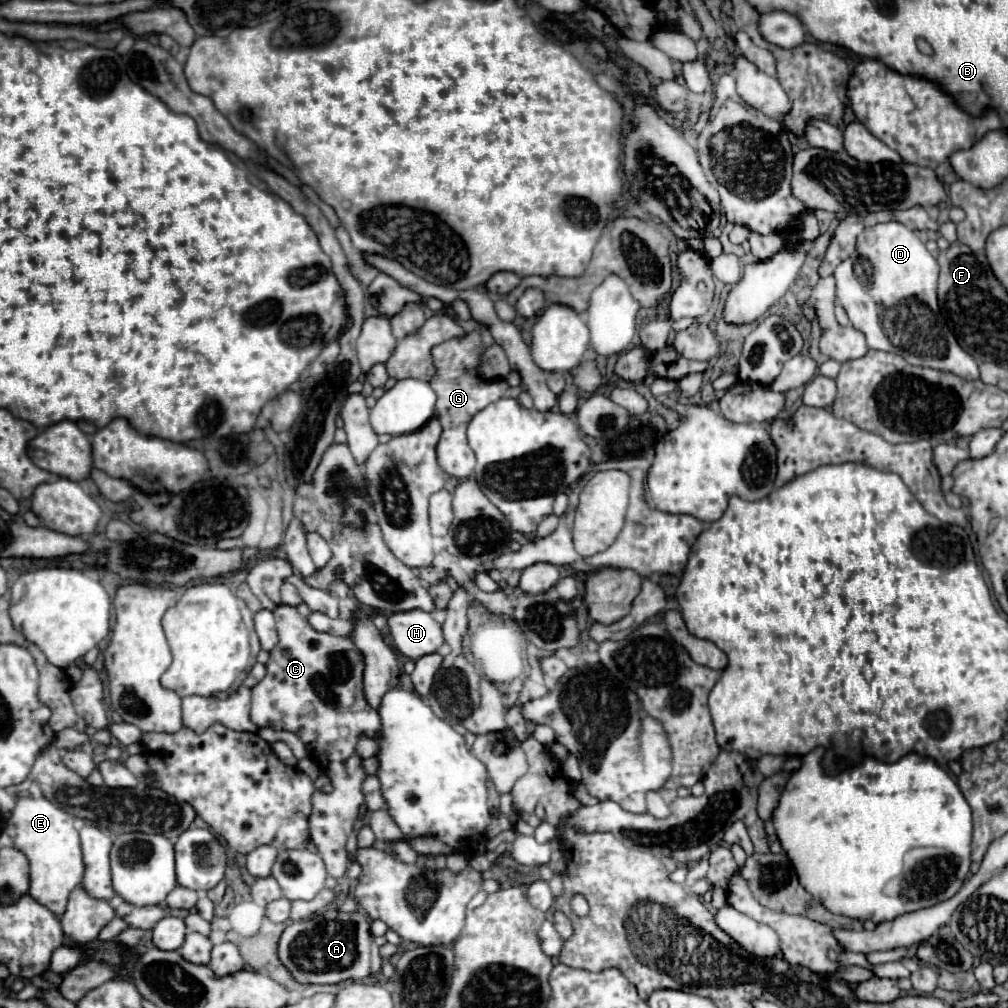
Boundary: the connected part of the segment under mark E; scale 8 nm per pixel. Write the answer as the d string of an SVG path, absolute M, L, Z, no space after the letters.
M18 797L10 813L6 833L16 849L20 849L30 861L30 895L54 915L62 915L70 891L80 885L84 875L80 837L74 829L74 817L56 807L46 797Z

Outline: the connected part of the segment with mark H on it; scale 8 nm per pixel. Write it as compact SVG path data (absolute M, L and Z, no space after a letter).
M396 611L388 617L388 629L396 649L412 661L434 653L444 641L442 627L426 611Z

